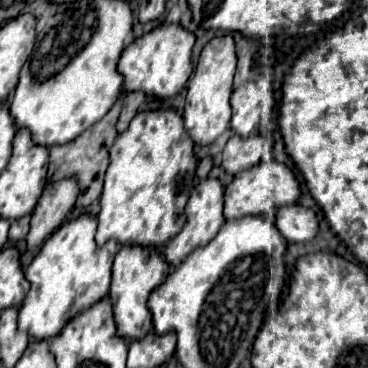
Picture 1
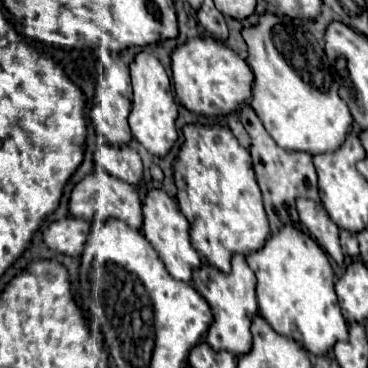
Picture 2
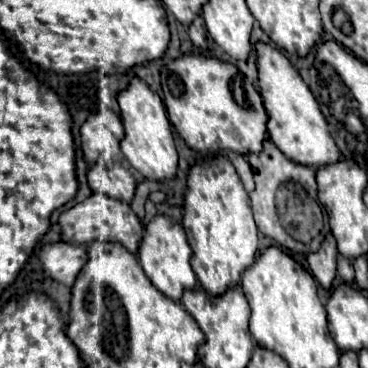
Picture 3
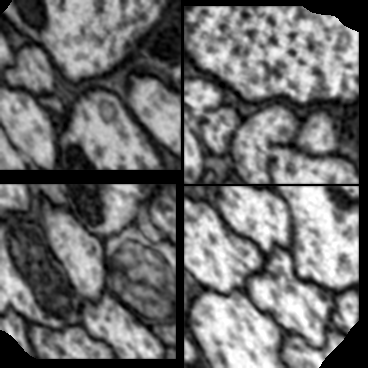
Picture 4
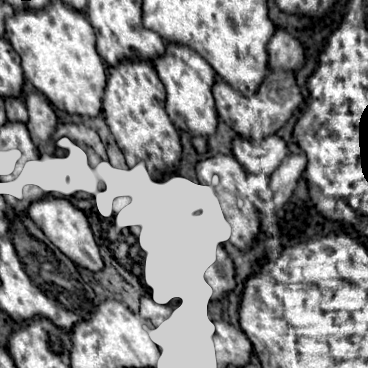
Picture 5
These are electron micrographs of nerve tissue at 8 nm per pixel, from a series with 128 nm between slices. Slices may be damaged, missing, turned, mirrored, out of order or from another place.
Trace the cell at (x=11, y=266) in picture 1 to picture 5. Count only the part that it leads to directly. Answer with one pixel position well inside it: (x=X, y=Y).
(x=4, y=72)

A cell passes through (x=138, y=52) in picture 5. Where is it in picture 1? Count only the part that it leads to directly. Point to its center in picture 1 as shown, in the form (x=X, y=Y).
(x=137, y=273)

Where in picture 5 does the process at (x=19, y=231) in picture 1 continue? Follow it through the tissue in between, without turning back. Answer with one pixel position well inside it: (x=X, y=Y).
(x=16, y=110)

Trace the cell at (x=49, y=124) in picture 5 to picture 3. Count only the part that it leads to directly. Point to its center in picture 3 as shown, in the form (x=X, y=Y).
(x=322, y=264)

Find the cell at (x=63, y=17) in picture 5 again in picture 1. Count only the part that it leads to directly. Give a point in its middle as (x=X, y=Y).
(x=72, y=272)

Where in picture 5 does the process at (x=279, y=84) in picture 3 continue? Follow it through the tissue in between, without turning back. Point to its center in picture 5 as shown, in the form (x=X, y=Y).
(x=68, y=226)

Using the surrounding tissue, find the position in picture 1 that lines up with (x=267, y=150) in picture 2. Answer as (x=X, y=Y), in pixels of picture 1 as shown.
(x=100, y=150)

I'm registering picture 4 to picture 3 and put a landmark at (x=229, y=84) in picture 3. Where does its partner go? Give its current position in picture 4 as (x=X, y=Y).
(x=71, y=157)

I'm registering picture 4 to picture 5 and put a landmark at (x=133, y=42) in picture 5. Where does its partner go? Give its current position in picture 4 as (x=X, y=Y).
(x=290, y=283)

